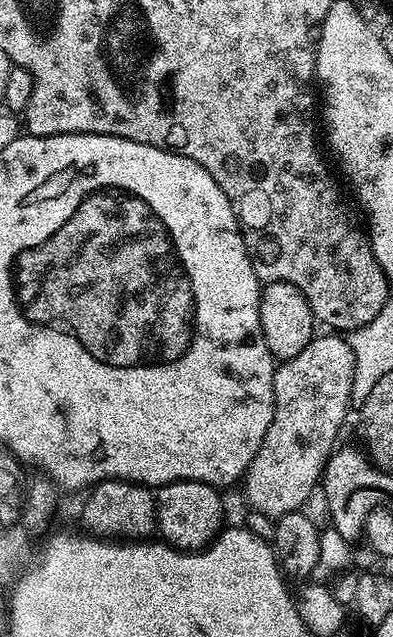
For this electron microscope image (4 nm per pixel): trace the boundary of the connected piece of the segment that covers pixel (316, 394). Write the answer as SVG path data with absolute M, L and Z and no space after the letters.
M316 335L315 339L309 342L309 346L305 346L301 354L297 354L297 358L282 361L275 369L273 422L269 424L259 455L241 481L241 489L243 488L247 495L252 510L263 516L278 518L290 512L298 512L304 507L303 503L310 498L311 491L314 488L316 491L317 485L322 481L327 460L337 447L335 439L347 420L347 404L352 403L351 387L355 377L353 350L342 335L327 335L331 336Z

